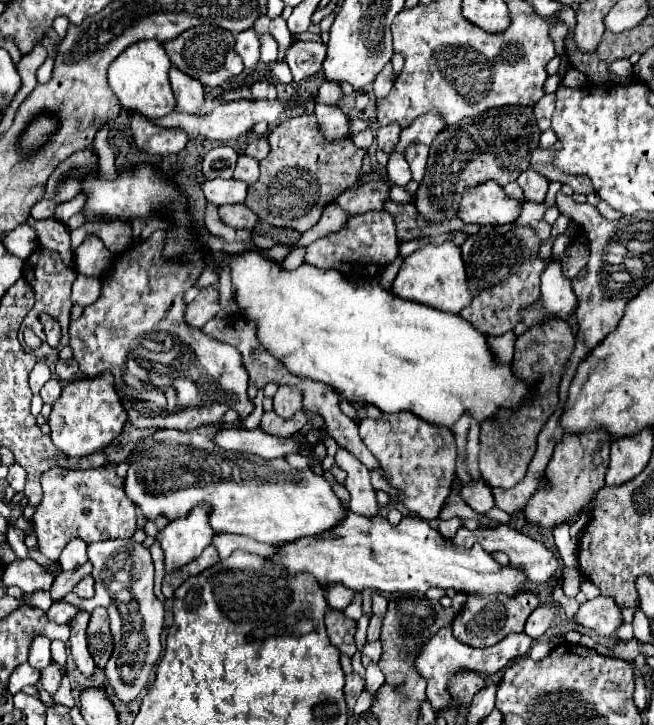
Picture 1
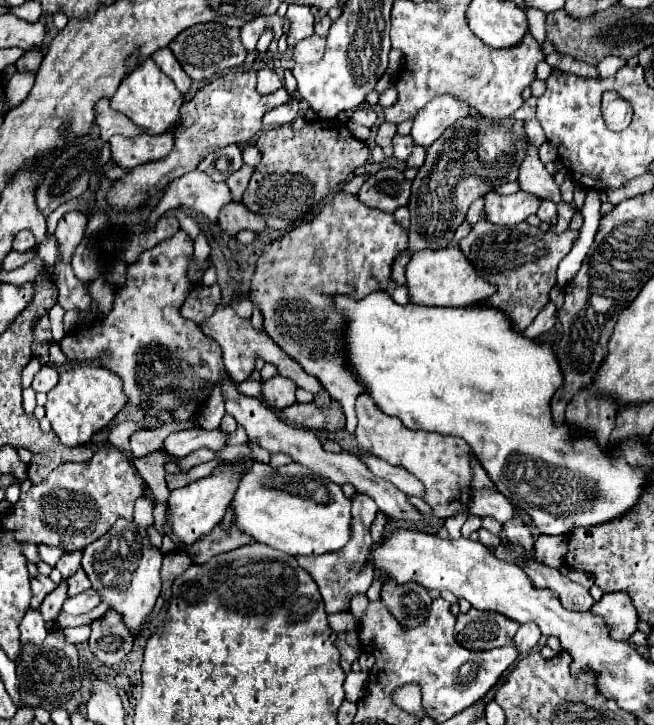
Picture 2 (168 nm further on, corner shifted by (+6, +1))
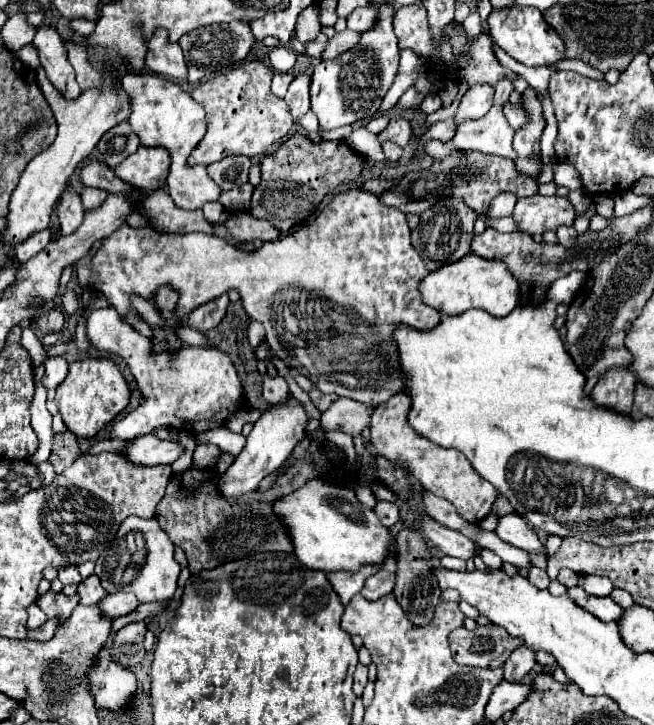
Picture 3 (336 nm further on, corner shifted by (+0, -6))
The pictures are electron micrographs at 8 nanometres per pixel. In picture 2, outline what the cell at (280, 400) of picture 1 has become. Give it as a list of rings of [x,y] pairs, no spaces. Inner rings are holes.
[[[274,375],[272,379],[262,381],[262,397],[264,397],[266,405],[272,409],[278,409],[278,411],[296,403],[294,391],[296,391],[296,383],[292,383],[290,379],[286,379],[282,375]]]

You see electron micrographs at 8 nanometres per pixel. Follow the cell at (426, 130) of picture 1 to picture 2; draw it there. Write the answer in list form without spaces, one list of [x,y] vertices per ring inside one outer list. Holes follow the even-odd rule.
[[[452,95],[436,97],[418,111],[412,127],[412,139],[422,147],[430,147],[452,123],[468,115],[470,107],[464,99],[456,99]]]

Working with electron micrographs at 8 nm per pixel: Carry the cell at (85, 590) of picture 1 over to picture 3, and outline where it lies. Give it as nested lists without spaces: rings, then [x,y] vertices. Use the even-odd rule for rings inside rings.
[[[92,574],[78,584],[78,596],[80,596],[80,604],[90,606],[90,604],[96,604],[98,600],[102,600],[106,596],[106,590],[100,586],[98,576]]]

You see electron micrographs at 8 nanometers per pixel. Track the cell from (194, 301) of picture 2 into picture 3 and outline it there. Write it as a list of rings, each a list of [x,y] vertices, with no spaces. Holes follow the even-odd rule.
[[[222,294],[210,302],[206,302],[206,306],[198,306],[198,310],[192,310],[188,314],[188,320],[186,324],[190,328],[196,328],[196,330],[202,330],[202,332],[208,332],[212,328],[216,328],[224,314],[226,314],[226,308],[228,308],[228,294]]]

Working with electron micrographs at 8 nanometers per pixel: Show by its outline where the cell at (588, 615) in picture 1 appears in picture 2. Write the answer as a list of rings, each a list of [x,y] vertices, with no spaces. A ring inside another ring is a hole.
[[[606,593],[590,611],[604,615],[612,639],[616,641],[628,641],[630,635],[638,631],[638,611],[636,607],[632,607],[632,599],[628,599],[628,595],[624,593]]]

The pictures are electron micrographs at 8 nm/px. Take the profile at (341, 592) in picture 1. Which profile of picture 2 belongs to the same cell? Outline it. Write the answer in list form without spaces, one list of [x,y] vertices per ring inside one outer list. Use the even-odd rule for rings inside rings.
[[[356,493],[356,497],[352,497],[352,539],[348,541],[348,545],[338,551],[338,553],[328,553],[328,555],[320,555],[320,557],[296,557],[300,567],[304,567],[312,579],[318,583],[318,589],[324,597],[324,605],[326,605],[326,613],[334,614],[344,611],[344,607],[350,605],[350,599],[354,593],[366,593],[372,579],[374,579],[374,571],[372,571],[372,539],[370,539],[370,523],[376,517],[376,503],[372,503],[372,499],[368,499],[368,495],[360,495]]]

